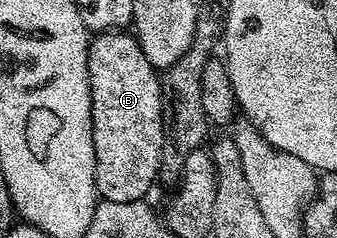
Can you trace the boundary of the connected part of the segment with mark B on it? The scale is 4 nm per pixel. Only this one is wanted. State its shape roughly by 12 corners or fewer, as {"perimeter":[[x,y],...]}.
{"perimeter":[[128,31],[88,43],[96,192],[145,200],[162,81]]}

